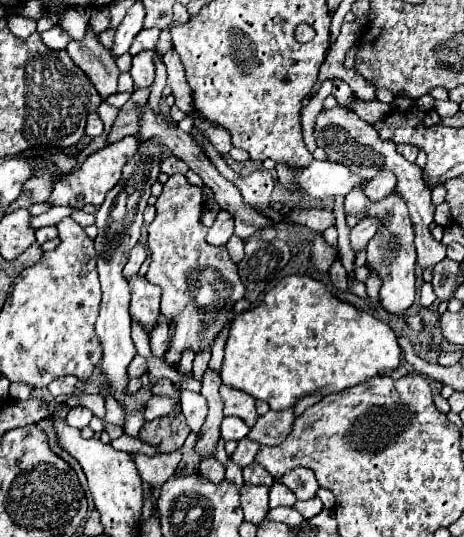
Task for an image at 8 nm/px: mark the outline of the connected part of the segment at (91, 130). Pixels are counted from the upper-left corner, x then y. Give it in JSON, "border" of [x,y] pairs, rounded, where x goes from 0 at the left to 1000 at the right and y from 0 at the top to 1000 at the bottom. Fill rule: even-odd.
{"border":[[[194,210],[190,225],[185,225],[185,251],[194,251],[203,259],[203,255],[220,251],[220,244],[224,244],[224,233],[220,233],[216,218],[207,210]]]}

